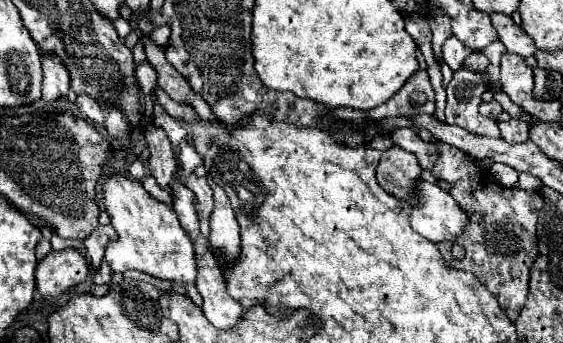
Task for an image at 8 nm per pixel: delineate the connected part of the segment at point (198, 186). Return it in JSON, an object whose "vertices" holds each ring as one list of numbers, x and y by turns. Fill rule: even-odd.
{"vertices":[[190,174,190,176,182,176,180,180,182,180,184,186,188,186,194,192,194,196,198,200,196,210,198,210,198,218,200,218,200,232,202,232,204,238,208,238,208,234,210,234,210,214,212,214,212,208,214,208,214,194,212,194,212,188,208,186,208,176,198,178,198,176]]}

